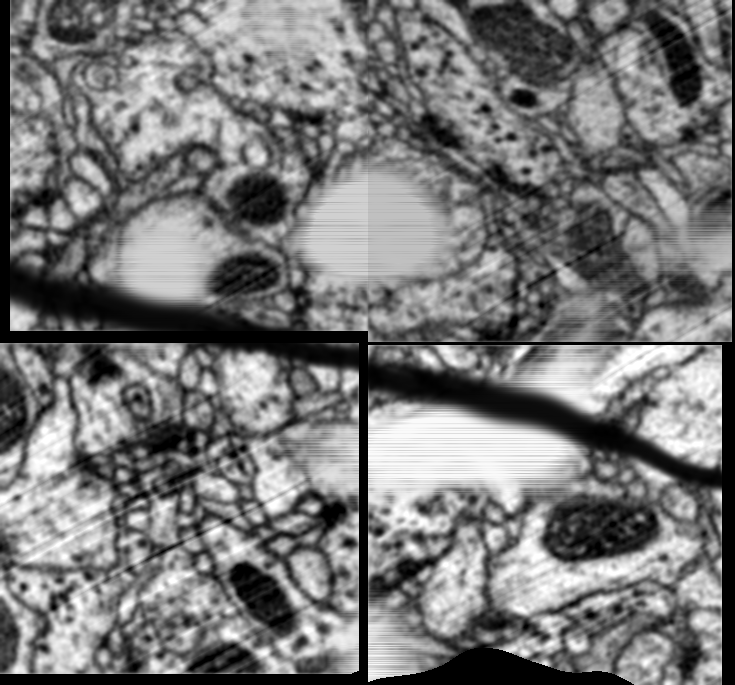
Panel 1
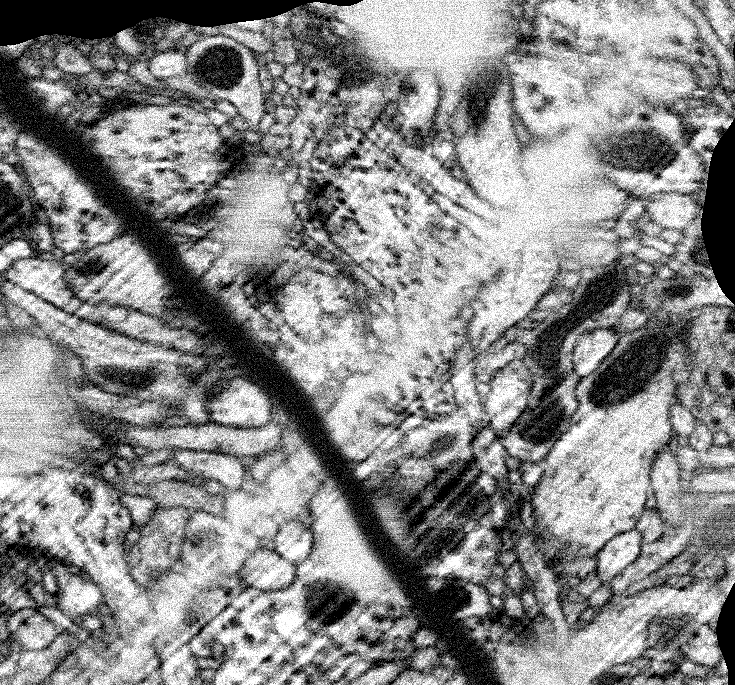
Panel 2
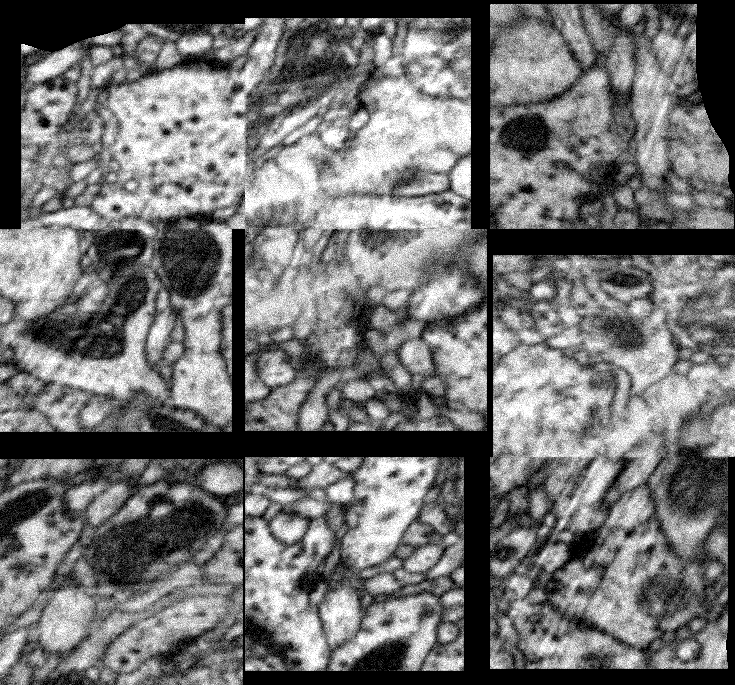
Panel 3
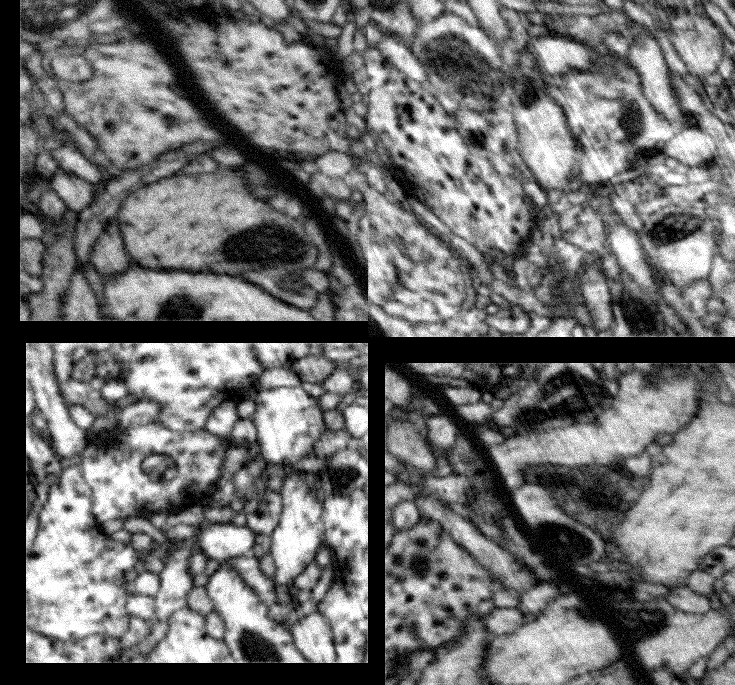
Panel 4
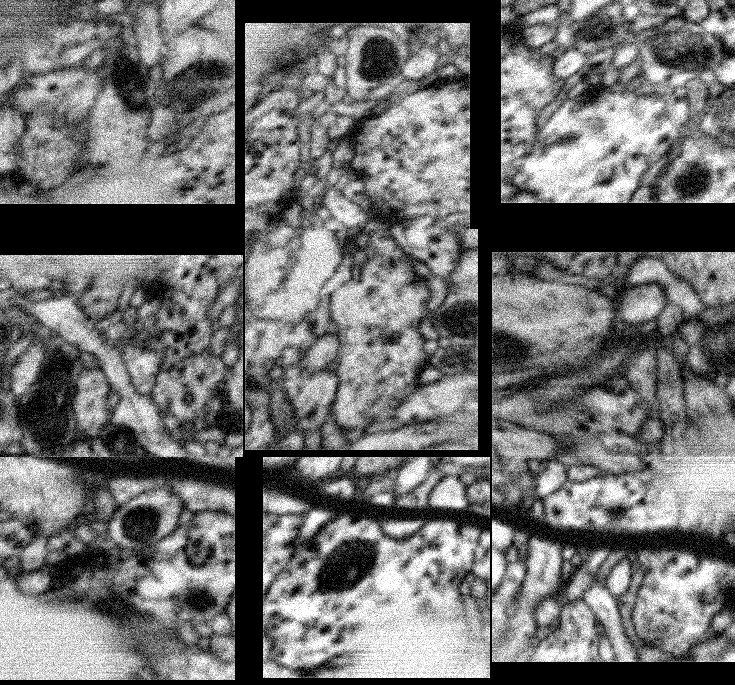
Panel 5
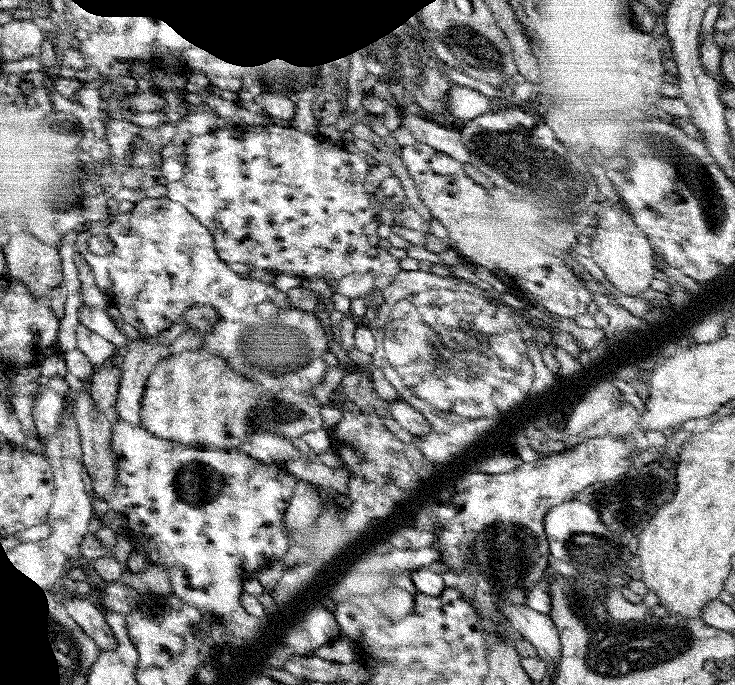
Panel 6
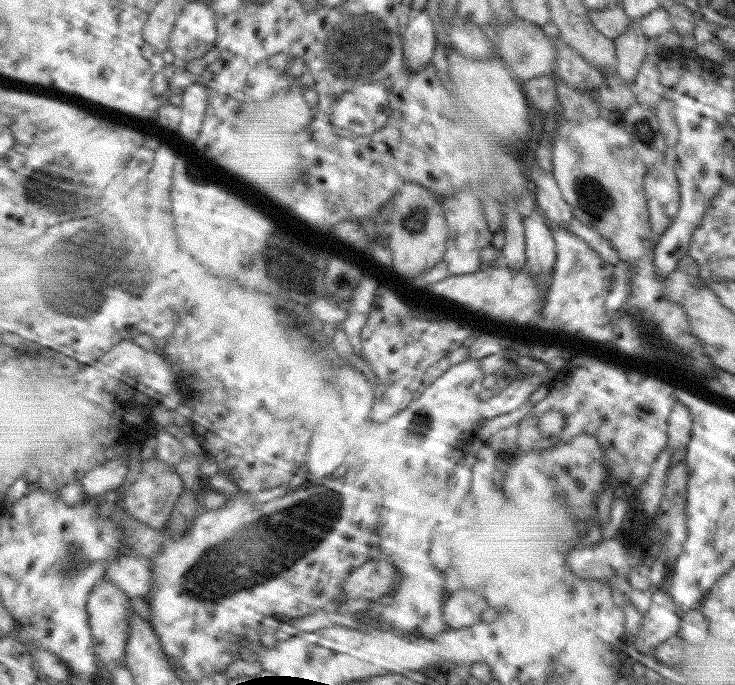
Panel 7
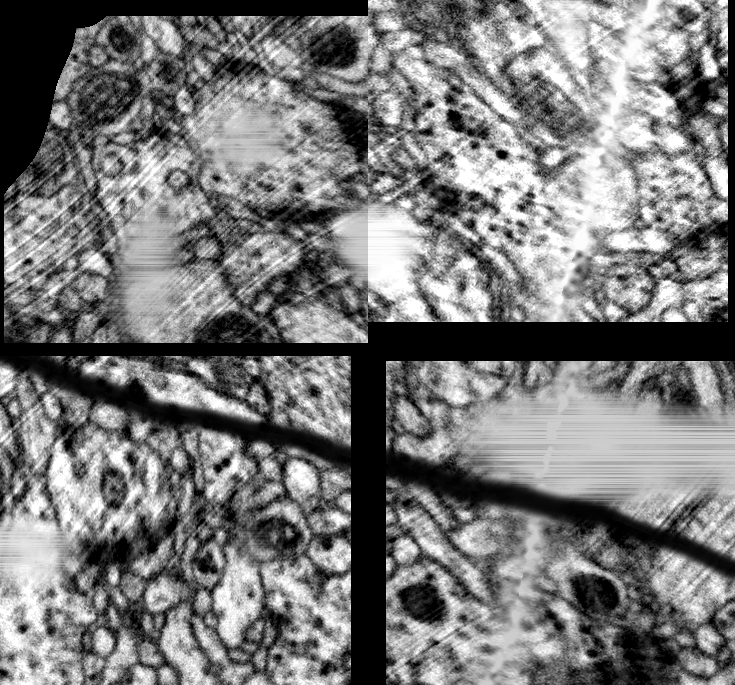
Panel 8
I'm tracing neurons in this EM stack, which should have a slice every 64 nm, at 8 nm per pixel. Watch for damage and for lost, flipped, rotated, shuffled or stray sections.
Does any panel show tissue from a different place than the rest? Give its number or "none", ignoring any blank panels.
7

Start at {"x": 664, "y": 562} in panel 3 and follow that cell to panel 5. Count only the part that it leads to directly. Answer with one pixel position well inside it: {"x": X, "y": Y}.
{"x": 690, "y": 572}

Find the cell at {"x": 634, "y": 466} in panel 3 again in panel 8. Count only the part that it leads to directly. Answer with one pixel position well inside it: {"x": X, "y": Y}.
{"x": 1, "y": 426}

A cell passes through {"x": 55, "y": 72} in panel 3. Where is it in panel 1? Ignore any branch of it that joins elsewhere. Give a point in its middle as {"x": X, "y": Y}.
{"x": 446, "y": 12}

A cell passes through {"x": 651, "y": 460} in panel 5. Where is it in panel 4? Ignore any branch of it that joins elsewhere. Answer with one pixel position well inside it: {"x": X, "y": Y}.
{"x": 79, "y": 394}

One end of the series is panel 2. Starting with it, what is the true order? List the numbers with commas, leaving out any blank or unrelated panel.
2, 5, 8, 4, 1, 6, 3

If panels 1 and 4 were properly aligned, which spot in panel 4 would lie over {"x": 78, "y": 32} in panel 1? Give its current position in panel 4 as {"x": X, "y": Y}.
{"x": 47, "y": 24}

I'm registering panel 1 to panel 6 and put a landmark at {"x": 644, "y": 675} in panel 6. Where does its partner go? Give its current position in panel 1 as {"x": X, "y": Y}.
{"x": 599, "y": 561}

